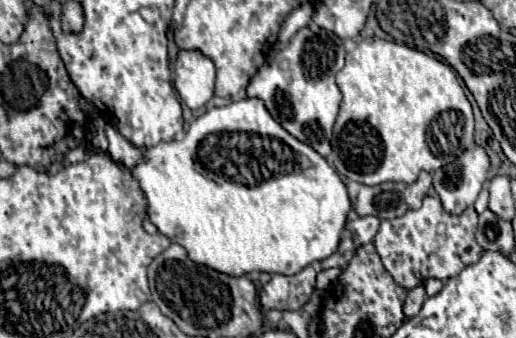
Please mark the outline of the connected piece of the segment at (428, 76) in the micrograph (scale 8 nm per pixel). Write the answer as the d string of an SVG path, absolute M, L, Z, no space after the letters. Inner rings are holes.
M379 37L363 39L355 51L347 53L345 67L337 73L337 87L343 93L343 101L333 127L333 153L327 157L327 161L337 169L337 173L349 177L351 181L363 185L379 185L385 181L415 183L421 171L433 173L435 169L439 169L439 159L431 153L425 135L429 123L447 109L459 109L467 121L467 133L475 133L473 109L465 97L463 87L457 81L455 71L437 57L421 53L407 45Z

